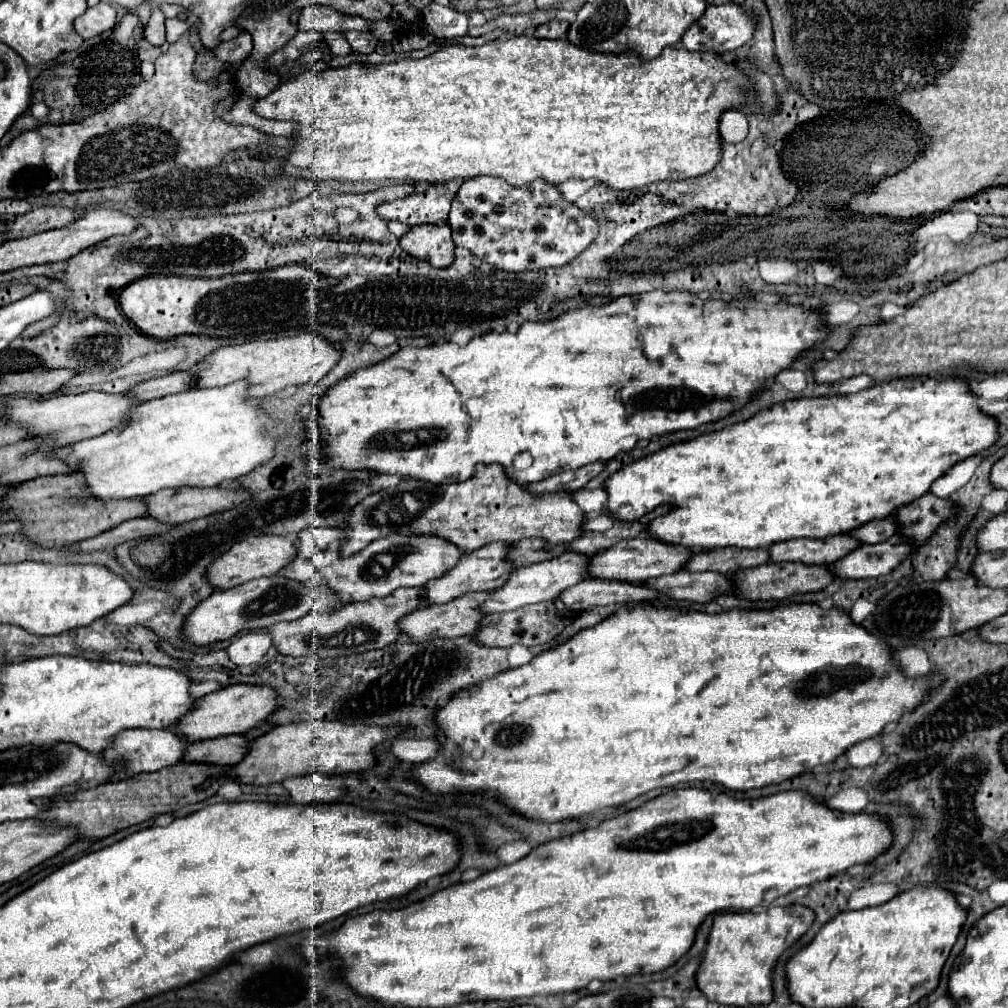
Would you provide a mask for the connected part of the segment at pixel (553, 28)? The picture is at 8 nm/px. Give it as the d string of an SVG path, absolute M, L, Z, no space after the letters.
M550 20L542 26L536 28L538 38L564 38L568 32L568 22L566 20Z

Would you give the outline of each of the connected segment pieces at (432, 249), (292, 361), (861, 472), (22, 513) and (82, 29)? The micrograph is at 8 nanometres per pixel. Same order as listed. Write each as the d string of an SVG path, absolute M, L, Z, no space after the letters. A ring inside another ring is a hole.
M420 224L400 238L400 246L414 258L432 264L434 268L448 268L454 262L456 244L450 236L448 224Z
M304 332L292 338L276 338L276 340L254 340L242 346L226 346L218 348L212 352L200 366L198 366L198 376L202 376L200 388L206 386L226 386L236 380L250 380L254 388L250 388L250 396L266 398L272 396L274 392L294 384L302 386L314 380L324 378L342 358L342 348L334 346L328 338L314 334L314 332Z
M900 378L900 380L890 380L882 384L874 384L872 388L866 388L856 394L846 394L846 396L822 396L822 398L800 398L800 400L786 400L782 404L774 404L770 410L758 412L754 418L728 426L720 432L704 434L694 440L674 444L668 448L662 448L642 460L636 460L634 464L624 466L620 472L612 474L604 488L608 492L608 508L612 514L616 514L620 520L638 520L644 514L648 514L652 508L660 504L672 504L674 510L668 512L666 516L658 516L654 522L650 522L648 532L654 538L660 538L662 542L668 544L680 544L692 550L714 550L722 546L740 546L740 548L768 548L770 544L784 542L790 538L828 538L836 534L846 534L850 530L856 530L864 526L870 520L876 518L888 518L894 510L900 506L906 506L920 496L930 492L930 486L944 476L954 464L980 454L988 450L990 446L996 444L998 440L998 420L990 414L984 414L978 406L978 398L972 392L970 384L958 378Z
M70 472L60 476L40 476L18 484L4 504L10 508L12 518L24 524L24 532L36 540L38 544L52 548L74 544L86 538L94 538L106 530L116 528L118 524L132 520L132 518L146 518L148 506L144 500L102 500L94 496L84 496L86 492L86 478L82 472Z
M100 2L94 8L88 8L80 18L76 18L74 28L76 32L86 40L92 36L98 36L106 30L112 30L116 26L116 10L114 6Z

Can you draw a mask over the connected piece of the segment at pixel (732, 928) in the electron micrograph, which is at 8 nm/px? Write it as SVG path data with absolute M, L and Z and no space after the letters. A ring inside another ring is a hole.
M774 906L762 912L726 912L714 918L706 956L698 968L696 982L712 1002L730 1006L768 1006L774 1000L772 972L784 954L816 920L808 906Z

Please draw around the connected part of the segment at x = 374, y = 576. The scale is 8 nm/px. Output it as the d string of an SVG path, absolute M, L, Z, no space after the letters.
M308 528L298 534L298 556L294 564L285 566L278 575L294 580L302 580L312 588L318 588L322 582L328 582L346 602L386 598L398 588L416 588L424 586L430 580L442 578L454 568L464 556L464 552L436 536L436 534L402 534L390 532L384 538L370 542L364 550L342 556L340 548L346 542L348 532L344 528Z

